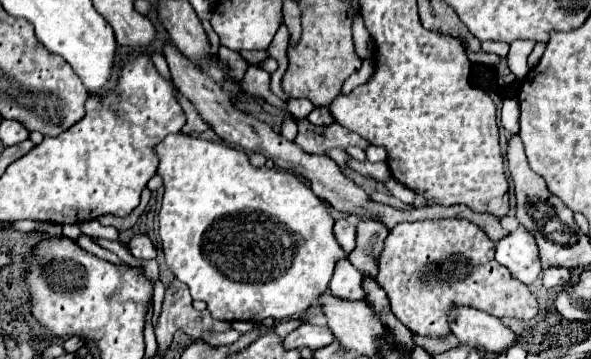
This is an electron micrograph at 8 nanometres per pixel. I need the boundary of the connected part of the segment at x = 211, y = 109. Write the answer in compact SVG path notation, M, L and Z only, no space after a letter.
M166 42L164 44L164 58L168 62L168 68L170 68L170 74L172 74L172 82L174 86L180 90L180 94L184 94L194 106L196 110L202 114L202 118L212 126L212 130L228 144L234 144L234 146L240 146L244 148L246 152L260 152L264 154L266 158L274 160L274 164L282 170L288 170L288 172L294 172L298 176L304 176L306 180L310 180L310 186L312 186L312 192L316 196L320 196L322 200L326 200L330 206L334 206L336 210L344 212L344 214L350 214L350 216L356 216L360 220L378 220L382 222L388 230L392 230L392 226L400 224L400 222L412 222L412 220L422 220L422 218L466 218L470 222L474 222L476 226L480 226L486 236L490 240L498 240L498 238L504 238L508 232L500 226L500 220L494 218L492 214L478 214L478 212L472 212L470 208L466 206L422 206L422 208L410 208L410 210L396 210L392 206L386 206L386 204L378 204L374 202L372 198L368 198L368 194L356 186L350 178L344 176L342 168L330 160L328 156L318 156L318 154L306 154L302 148L298 148L294 142L288 142L284 136L276 134L268 124L248 116L248 114L242 114L240 110L234 108L234 102L230 102L228 98L228 92L224 92L220 88L220 84L216 84L212 80L210 74L198 70L198 66L194 66L176 46L172 46L172 42Z

